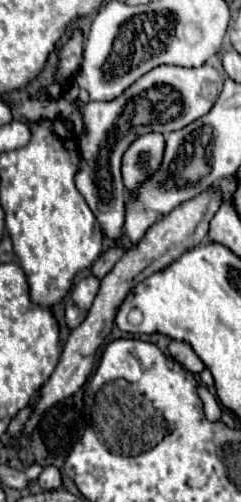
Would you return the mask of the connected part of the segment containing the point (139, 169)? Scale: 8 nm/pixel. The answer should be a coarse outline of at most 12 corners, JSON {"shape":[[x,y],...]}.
{"shape":[[163,134],[137,138],[123,154],[123,182],[135,190],[157,166]]}

